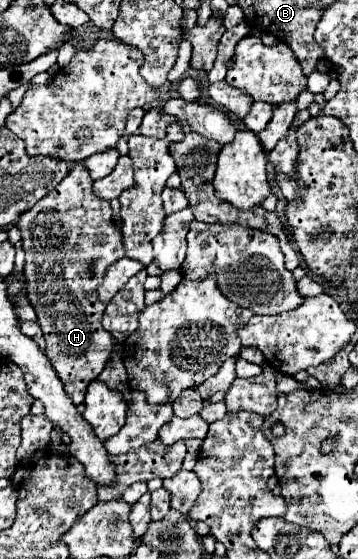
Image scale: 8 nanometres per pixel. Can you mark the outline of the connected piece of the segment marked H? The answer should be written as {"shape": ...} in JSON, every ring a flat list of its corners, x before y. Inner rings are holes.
{"shape":[[82,161,76,163,54,191,18,219,26,251,26,295,44,331,46,357,64,381,74,405,84,401,88,383,104,371,110,359,114,337,102,329,106,305,96,297,96,289,108,267,126,255,122,235,112,221,110,203,94,195,88,171,82,165],[94,265,96,275,90,275]]}

